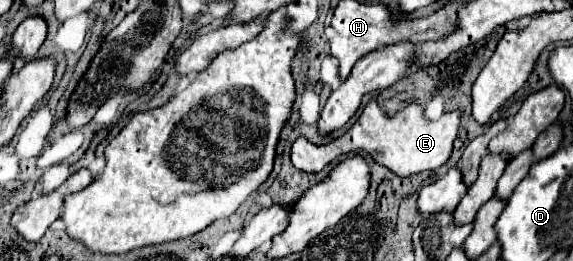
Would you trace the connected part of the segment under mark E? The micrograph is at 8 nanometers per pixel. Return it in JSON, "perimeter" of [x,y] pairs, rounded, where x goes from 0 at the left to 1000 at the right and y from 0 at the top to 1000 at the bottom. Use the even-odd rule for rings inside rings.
{"perimeter":[[[644,387],[637,402],[630,448],[616,471],[616,487],[602,517],[574,540],[571,556],[550,556],[539,533],[532,533],[529,517],[522,517],[508,563],[508,617],[525,655],[553,663],[571,625],[578,625],[585,602],[592,602],[599,586],[640,579],[640,586],[647,586],[647,602],[654,617],[661,617],[665,632],[672,632],[696,678],[710,678],[717,663],[752,655],[752,648],[763,648],[773,625],[780,625],[780,609],[787,602],[787,579],[791,579],[791,540],[801,502],[801,464],[805,464],[805,425],[784,425],[784,433],[773,433],[770,456],[749,464],[749,456],[742,456],[735,402],[728,402],[728,395],[714,395],[710,410],[696,418],[686,448],[679,448],[665,425],[658,387]]]}

